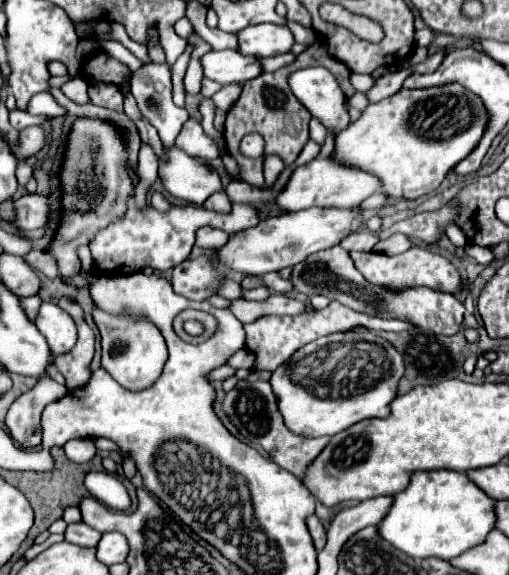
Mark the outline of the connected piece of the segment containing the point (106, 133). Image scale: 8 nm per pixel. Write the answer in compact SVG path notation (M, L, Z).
M76 119L70 135L70 145L64 159L64 169L60 175L62 183L62 225L58 229L56 241L48 249L56 259L60 273L64 277L80 273L80 259L76 247L90 243L90 239L106 227L112 219L122 217L126 211L126 201L134 195L132 181L126 173L126 149L118 129L110 123L98 119Z

